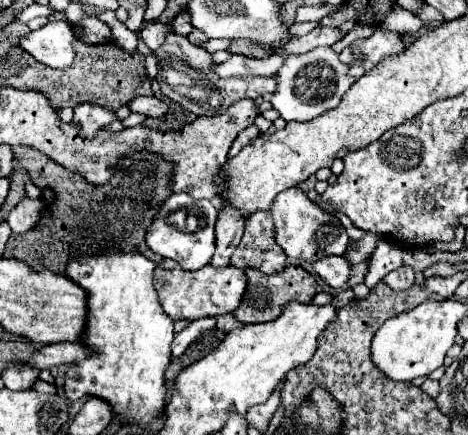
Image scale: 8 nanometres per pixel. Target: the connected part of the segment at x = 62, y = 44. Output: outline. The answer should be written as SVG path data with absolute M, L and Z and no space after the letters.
M50 21L42 29L30 31L20 37L18 45L42 65L66 69L74 61L74 41L76 35L68 21Z

